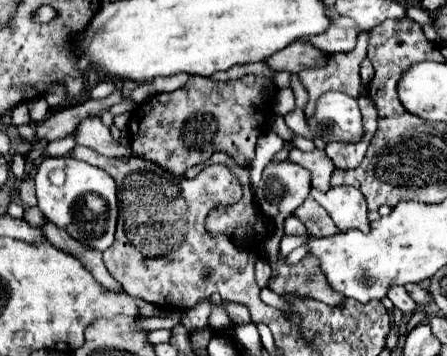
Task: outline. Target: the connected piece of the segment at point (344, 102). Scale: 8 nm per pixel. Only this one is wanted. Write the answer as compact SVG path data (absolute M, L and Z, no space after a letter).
M324 93L318 99L314 117L306 119L314 135L330 141L358 141L364 135L362 115L354 97L346 93Z

